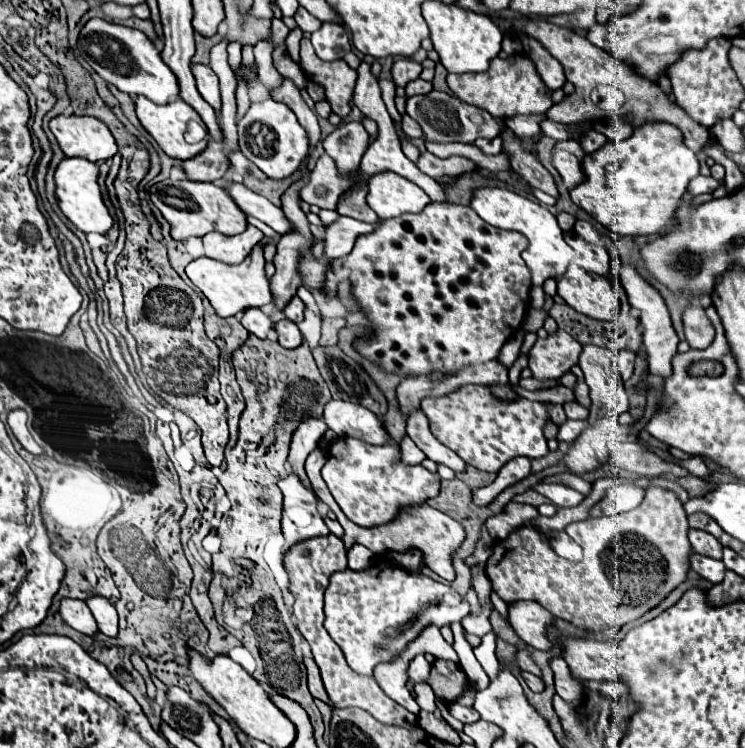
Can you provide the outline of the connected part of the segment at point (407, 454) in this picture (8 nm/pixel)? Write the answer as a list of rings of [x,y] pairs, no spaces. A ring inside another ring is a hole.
[[[408,435],[400,442],[400,446],[402,446],[402,460],[406,464],[420,464],[426,458],[424,452],[408,438]]]

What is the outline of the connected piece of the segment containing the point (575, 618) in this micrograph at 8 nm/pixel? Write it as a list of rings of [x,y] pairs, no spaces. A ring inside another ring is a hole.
[[[650,486],[642,504],[636,510],[618,516],[588,518],[584,522],[574,522],[566,526],[566,534],[582,546],[584,558],[580,562],[568,562],[556,556],[536,528],[520,526],[506,540],[494,544],[494,552],[486,564],[486,574],[492,582],[494,592],[506,604],[514,604],[518,600],[534,600],[542,608],[550,610],[552,616],[562,618],[580,630],[612,630],[612,634],[618,634],[624,624],[634,622],[648,610],[656,608],[674,588],[678,588],[686,580],[692,552],[692,546],[688,542],[688,530],[688,518],[676,494],[664,488]]]

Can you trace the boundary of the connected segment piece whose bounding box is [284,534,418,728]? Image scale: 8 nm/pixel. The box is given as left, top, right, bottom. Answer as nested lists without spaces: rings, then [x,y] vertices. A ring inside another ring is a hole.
[[[328,534],[324,538],[302,540],[300,544],[294,544],[294,548],[290,548],[284,554],[284,570],[288,572],[288,580],[290,580],[288,590],[294,596],[292,614],[296,618],[296,628],[304,636],[304,640],[310,644],[312,658],[314,658],[316,666],[320,668],[324,688],[326,688],[330,700],[336,704],[336,708],[358,706],[358,708],[370,712],[376,720],[382,720],[384,724],[416,728],[418,726],[416,714],[408,712],[406,708],[402,708],[400,704],[396,704],[394,700],[384,696],[382,688],[376,684],[376,680],[372,676],[362,676],[362,674],[354,672],[346,664],[340,646],[330,638],[330,634],[326,632],[326,628],[322,624],[322,616],[324,616],[322,614],[322,600],[324,600],[324,590],[328,586],[328,578],[334,572],[342,572],[346,568],[348,568],[348,560],[346,560],[344,544],[334,534]]]

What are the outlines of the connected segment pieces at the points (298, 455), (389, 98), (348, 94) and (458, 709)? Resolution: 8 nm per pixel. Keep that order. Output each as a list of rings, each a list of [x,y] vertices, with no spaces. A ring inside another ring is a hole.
[[[306,418],[294,430],[292,444],[290,444],[290,456],[288,456],[288,468],[290,468],[290,472],[300,476],[300,480],[306,488],[310,488],[310,482],[304,472],[306,456],[316,448],[316,442],[324,436],[326,430],[328,430],[328,426],[324,424],[322,418]]]
[[[388,79],[380,80],[380,88],[382,88],[382,98],[384,98],[384,104],[390,114],[391,118],[394,118],[394,122],[400,122],[400,113],[394,106],[394,84]]]
[[[302,38],[300,42],[300,58],[302,58],[302,70],[306,76],[324,86],[326,100],[332,106],[332,112],[340,118],[346,118],[352,104],[352,90],[356,84],[356,72],[344,62],[324,62],[314,54],[314,48],[308,38]]]
[[[452,704],[450,714],[454,718],[458,718],[462,724],[470,724],[470,722],[476,722],[480,718],[480,714],[474,708],[466,708],[466,706],[460,706],[460,704]]]

